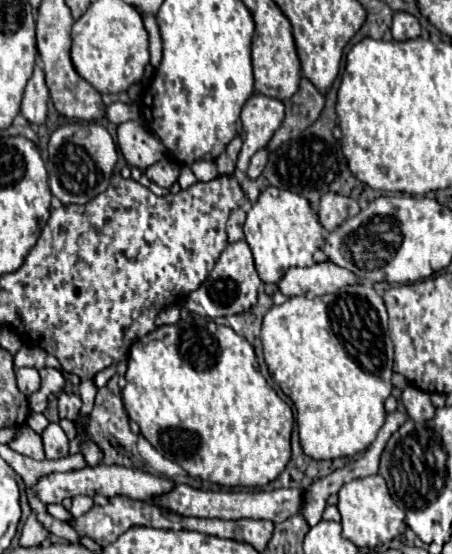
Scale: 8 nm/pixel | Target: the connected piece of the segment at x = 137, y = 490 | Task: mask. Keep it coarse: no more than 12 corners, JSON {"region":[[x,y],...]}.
{"region":[[124,466],[52,472],[36,480],[44,504],[76,495],[148,500],[172,480]]}

